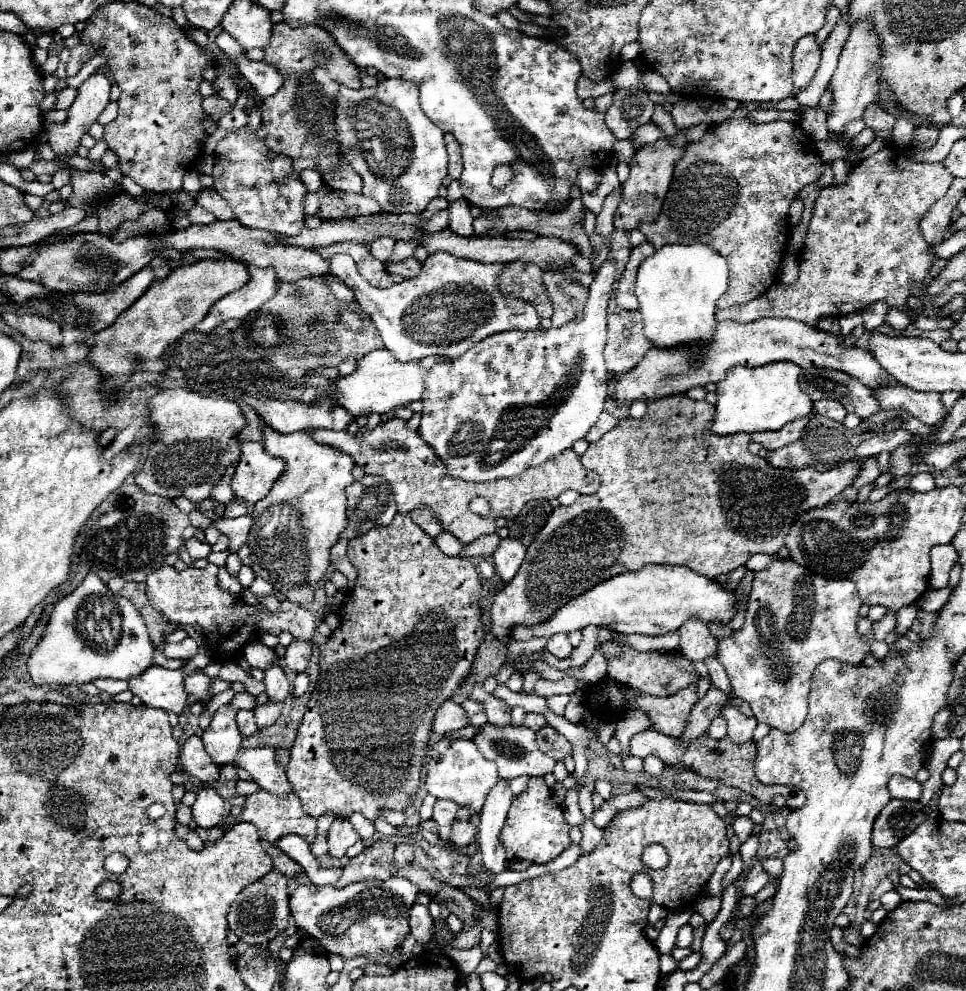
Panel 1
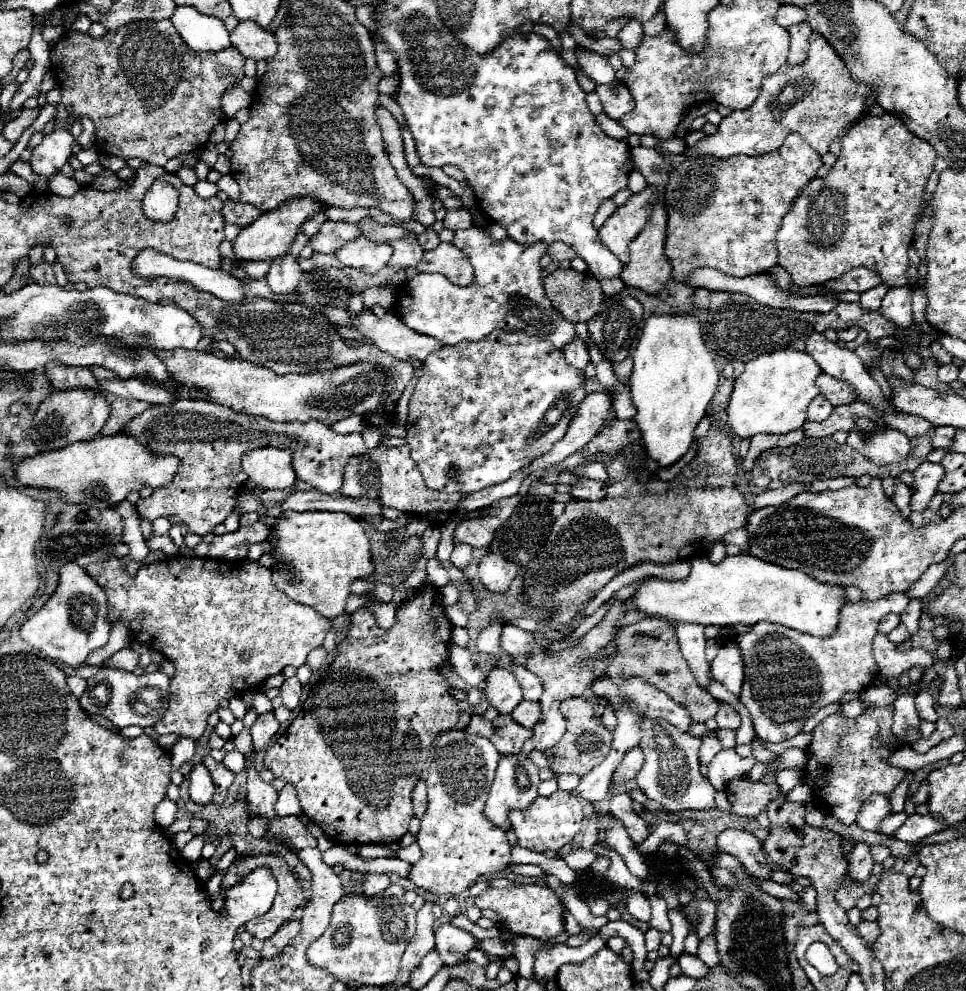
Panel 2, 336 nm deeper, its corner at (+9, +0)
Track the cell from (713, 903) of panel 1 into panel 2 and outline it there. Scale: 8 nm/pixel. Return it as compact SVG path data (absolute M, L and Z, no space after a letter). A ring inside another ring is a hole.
M714 934L706 940L700 942L700 948L698 948L698 958L708 966L708 968L716 968L720 964L720 958L718 958L718 950L716 950L716 940L714 940Z

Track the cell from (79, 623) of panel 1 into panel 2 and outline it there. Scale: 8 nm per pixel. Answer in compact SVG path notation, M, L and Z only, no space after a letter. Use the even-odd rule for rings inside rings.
M68 562L60 568L60 580L56 592L30 620L20 626L20 636L40 652L42 658L66 666L80 666L86 656L106 646L110 636L110 622L106 620L106 594L104 590L80 568L76 562Z

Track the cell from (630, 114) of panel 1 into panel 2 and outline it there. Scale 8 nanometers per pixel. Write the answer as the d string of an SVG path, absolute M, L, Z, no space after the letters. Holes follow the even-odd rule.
M614 82L614 84L600 84L596 86L596 94L604 106L604 112L612 120L620 120L624 114L634 110L634 98L624 82Z

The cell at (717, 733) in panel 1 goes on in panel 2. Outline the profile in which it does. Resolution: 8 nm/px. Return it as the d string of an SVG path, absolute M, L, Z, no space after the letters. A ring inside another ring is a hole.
M702 736L702 746L700 746L700 764L710 764L712 758L722 750L720 740L712 736Z

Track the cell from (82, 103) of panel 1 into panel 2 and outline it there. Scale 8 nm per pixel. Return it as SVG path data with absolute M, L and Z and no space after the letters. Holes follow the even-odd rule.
M54 130L52 134L44 136L42 144L32 150L32 170L50 180L68 162L72 154L72 142L74 138L68 130Z

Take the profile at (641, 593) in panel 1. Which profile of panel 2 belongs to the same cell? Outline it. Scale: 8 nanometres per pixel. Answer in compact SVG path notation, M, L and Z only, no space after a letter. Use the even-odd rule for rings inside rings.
M738 554L738 556L724 556L722 562L712 564L706 556L692 558L692 572L684 580L662 580L662 578L646 578L642 586L634 594L634 604L642 614L664 618L672 624L676 622L696 622L696 624L716 624L716 626L736 626L736 624L756 624L756 622L776 622L788 628L794 628L798 632L806 632L818 638L832 636L842 606L848 602L844 594L844 586L838 584L824 584L816 582L808 574L800 570L788 570L770 562L764 562L760 558L754 558L750 554Z

